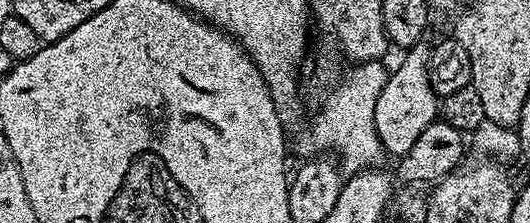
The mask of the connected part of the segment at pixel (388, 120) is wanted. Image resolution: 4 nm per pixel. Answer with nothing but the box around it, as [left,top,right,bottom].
[376,42,440,158]

